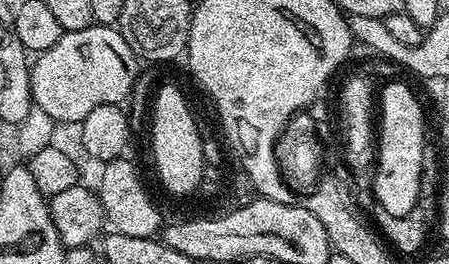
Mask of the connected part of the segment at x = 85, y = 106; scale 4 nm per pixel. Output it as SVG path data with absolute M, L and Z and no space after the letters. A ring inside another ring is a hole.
M94 23L82 31L64 32L58 43L54 43L54 47L39 54L31 62L32 100L35 108L46 111L46 115L50 115L53 122L79 123L86 115L90 115L90 111L94 111L94 107L124 103L131 95L132 84L136 81L136 65L138 66L138 58L126 43L126 39L122 39L119 28Z

